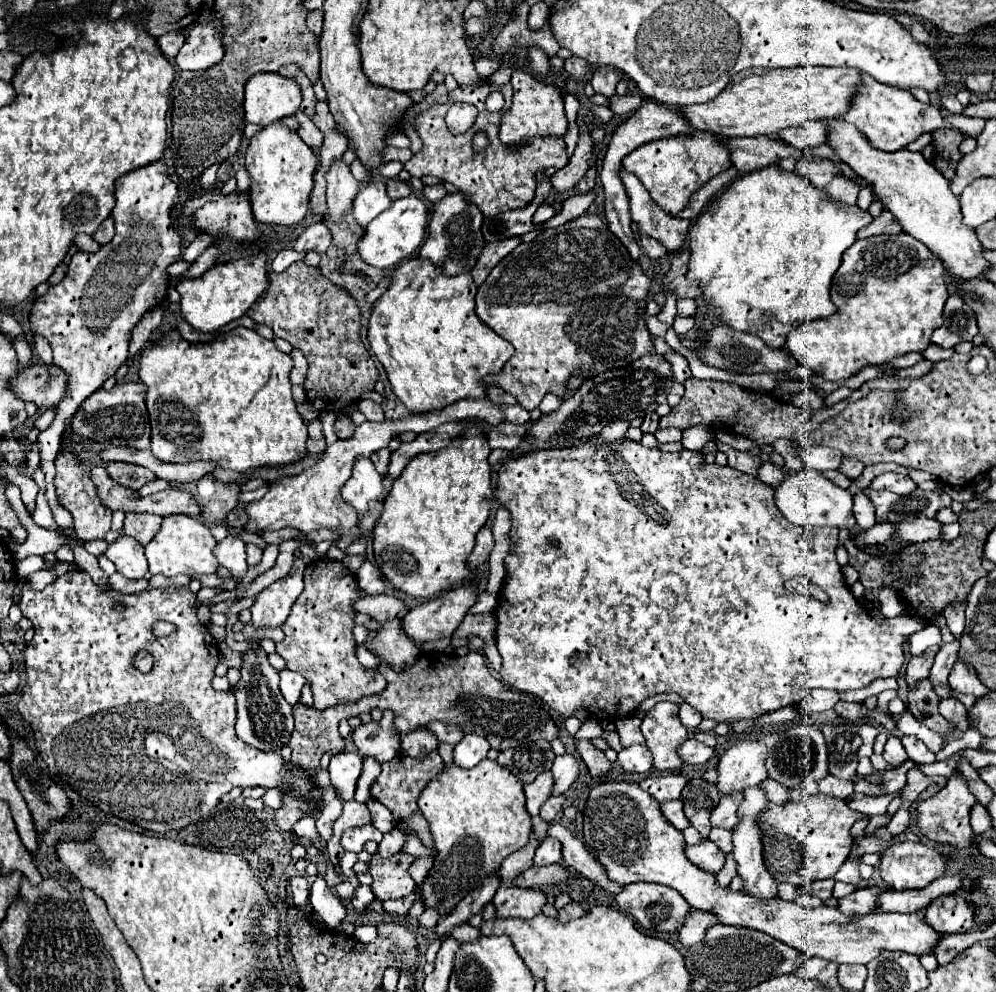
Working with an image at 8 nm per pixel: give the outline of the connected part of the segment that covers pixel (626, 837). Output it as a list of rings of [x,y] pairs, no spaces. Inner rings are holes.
[[[613,781],[597,785],[585,803],[583,815],[585,845],[589,853],[605,865],[609,879],[619,885],[629,885],[635,881],[667,885],[677,889],[693,909],[711,911],[719,923],[763,931],[789,947],[801,949],[809,957],[865,965],[879,957],[883,949],[897,949],[913,955],[931,953],[933,945],[941,937],[925,923],[923,913],[871,913],[867,917],[847,917],[837,907],[821,905],[817,909],[807,909],[795,901],[789,903],[779,897],[759,901],[747,891],[731,891],[729,887],[721,887],[713,873],[695,867],[687,859],[687,843],[683,833],[671,829],[671,823],[667,823],[661,815],[659,803],[637,783]]]

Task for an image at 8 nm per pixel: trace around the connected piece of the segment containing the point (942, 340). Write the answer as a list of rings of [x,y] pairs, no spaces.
[[[951,295],[947,299],[943,319],[943,325],[931,335],[931,343],[941,349],[953,349],[961,341],[973,341],[979,333],[975,311],[959,295]]]

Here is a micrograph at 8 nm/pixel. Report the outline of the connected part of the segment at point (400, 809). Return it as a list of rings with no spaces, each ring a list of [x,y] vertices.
[[[399,753],[391,761],[381,763],[381,773],[377,775],[377,779],[371,785],[371,797],[377,799],[379,803],[383,803],[387,809],[391,809],[397,821],[403,821],[403,817],[407,817],[409,813],[419,811],[417,799],[419,799],[423,787],[427,785],[427,781],[431,781],[431,777],[435,777],[439,773],[439,769],[443,769],[443,759],[439,757],[439,753],[429,753],[423,759],[407,757],[407,755]]]

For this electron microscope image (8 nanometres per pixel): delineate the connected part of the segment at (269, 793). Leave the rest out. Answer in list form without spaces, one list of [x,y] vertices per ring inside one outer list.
[[[268,789],[261,799],[265,806],[273,810],[282,806],[282,795],[276,789]]]

